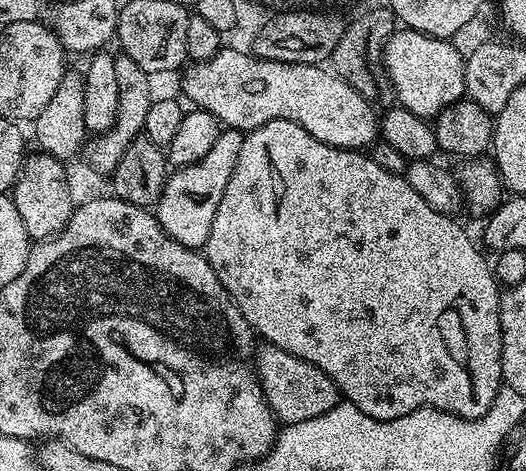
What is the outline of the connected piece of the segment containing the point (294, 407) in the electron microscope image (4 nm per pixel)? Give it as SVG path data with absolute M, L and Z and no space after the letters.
M263 344L255 351L255 372L263 389L265 400L280 423L290 424L301 420L313 420L321 412L329 412L341 400L337 384L321 368L285 352L270 344Z

